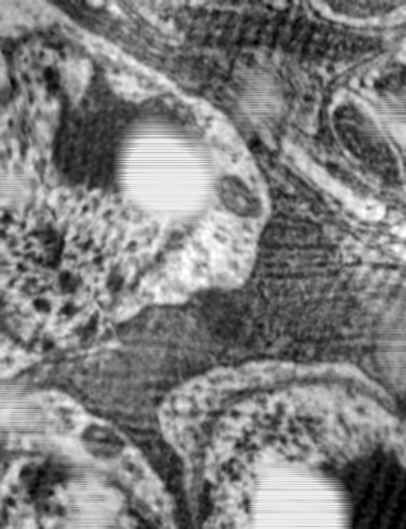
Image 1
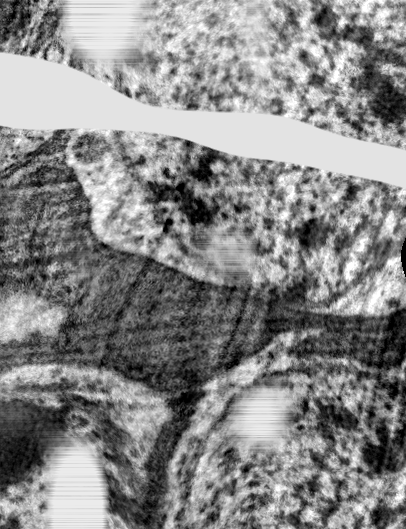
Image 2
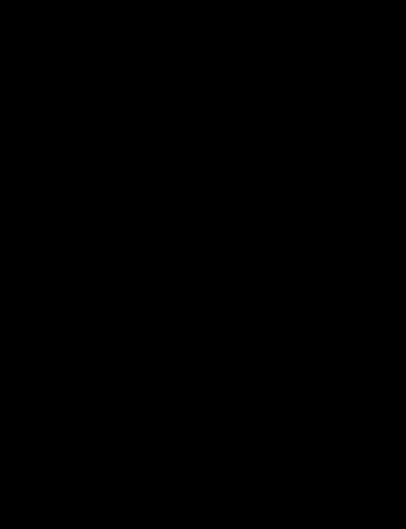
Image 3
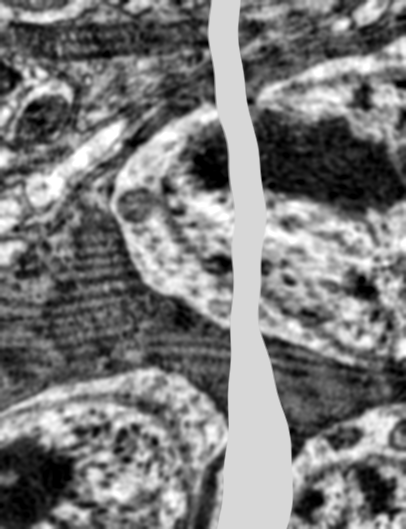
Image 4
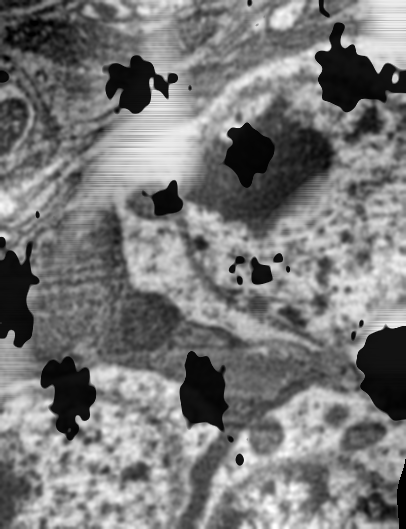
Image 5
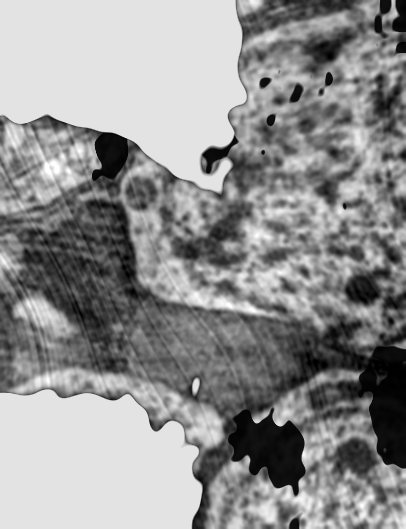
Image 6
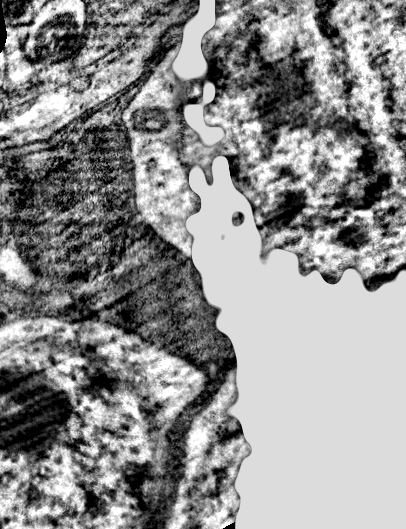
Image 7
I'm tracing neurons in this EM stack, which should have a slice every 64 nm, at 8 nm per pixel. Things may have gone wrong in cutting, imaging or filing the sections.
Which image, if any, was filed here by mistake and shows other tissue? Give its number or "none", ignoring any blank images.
none

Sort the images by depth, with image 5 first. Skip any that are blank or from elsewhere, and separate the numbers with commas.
5, 1, 4, 7, 6, 2

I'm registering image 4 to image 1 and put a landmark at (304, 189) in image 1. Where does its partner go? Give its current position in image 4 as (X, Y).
(90, 178)

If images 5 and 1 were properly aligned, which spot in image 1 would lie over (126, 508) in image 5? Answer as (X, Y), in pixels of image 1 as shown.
(227, 497)

